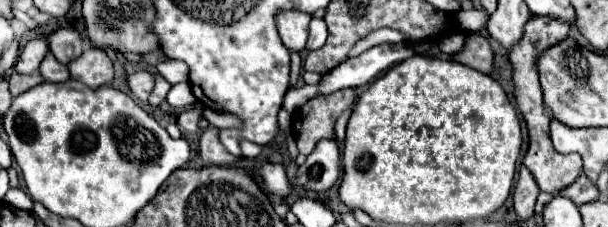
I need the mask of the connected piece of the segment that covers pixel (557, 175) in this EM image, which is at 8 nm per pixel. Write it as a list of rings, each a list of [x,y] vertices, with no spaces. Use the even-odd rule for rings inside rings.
[[[530,16],[530,20],[524,26],[524,34],[522,40],[518,40],[514,44],[514,48],[510,50],[510,62],[512,62],[512,80],[516,86],[516,102],[518,108],[528,124],[528,134],[530,134],[530,148],[526,152],[524,158],[524,166],[532,172],[538,188],[542,192],[548,194],[556,194],[560,190],[564,190],[566,186],[574,184],[576,178],[582,174],[582,158],[578,158],[578,154],[560,154],[554,150],[552,140],[550,140],[550,114],[546,112],[544,104],[542,104],[542,90],[540,90],[540,82],[538,82],[538,72],[534,66],[534,60],[538,58],[538,54],[542,50],[546,50],[548,46],[554,46],[554,42],[560,42],[564,36],[568,36],[572,24],[550,18],[550,16]]]

